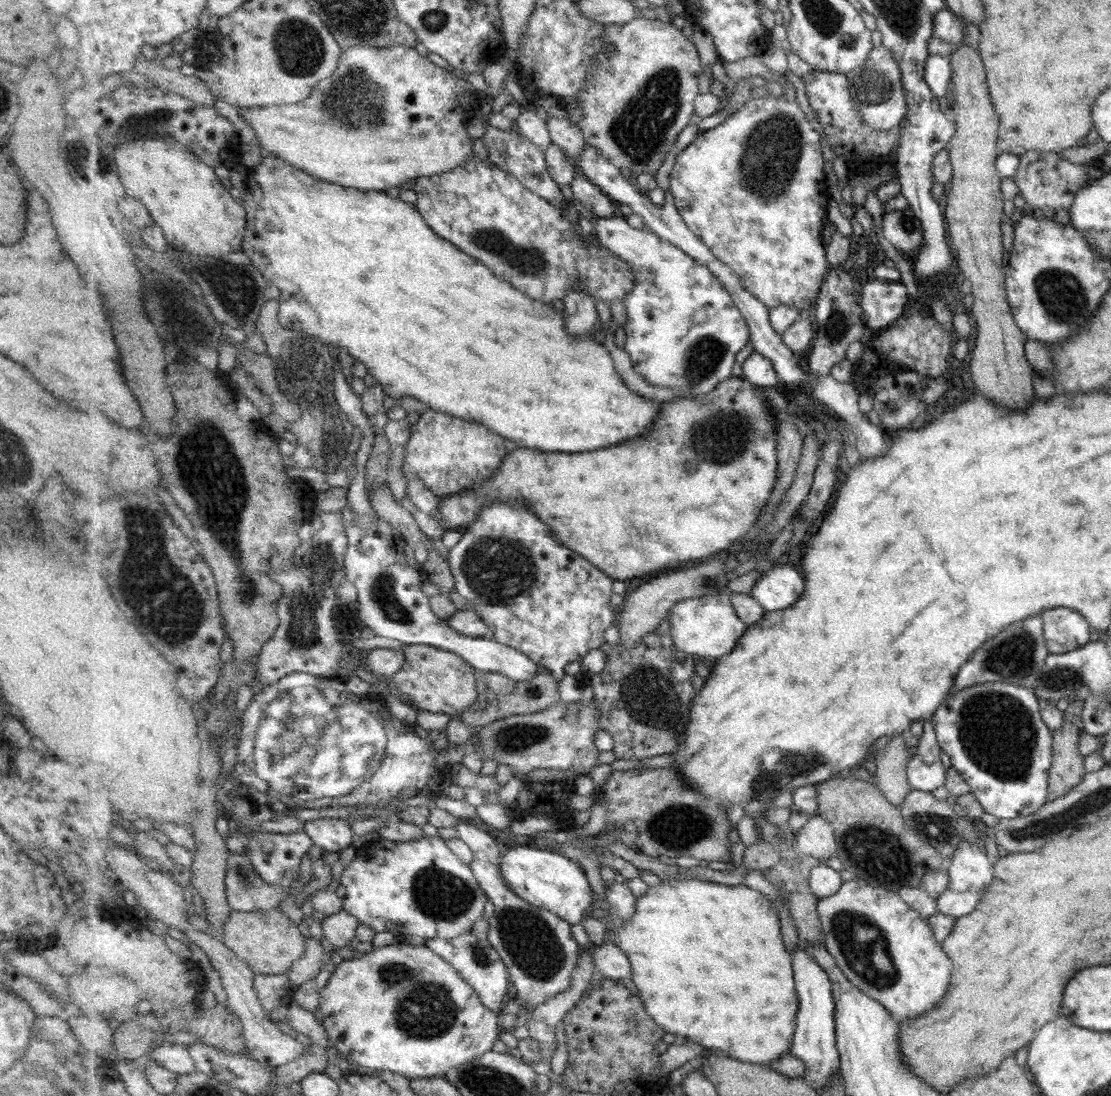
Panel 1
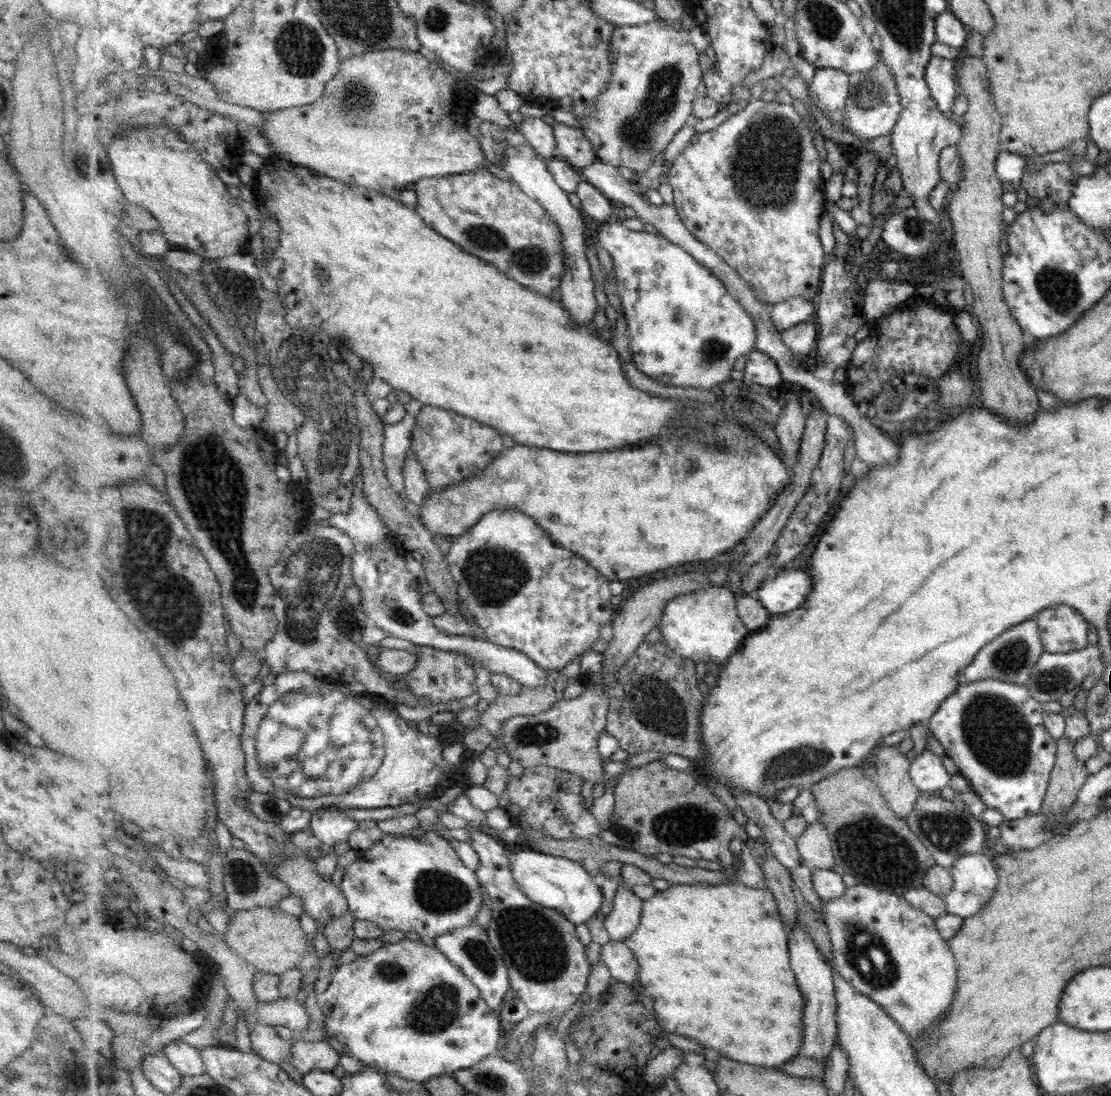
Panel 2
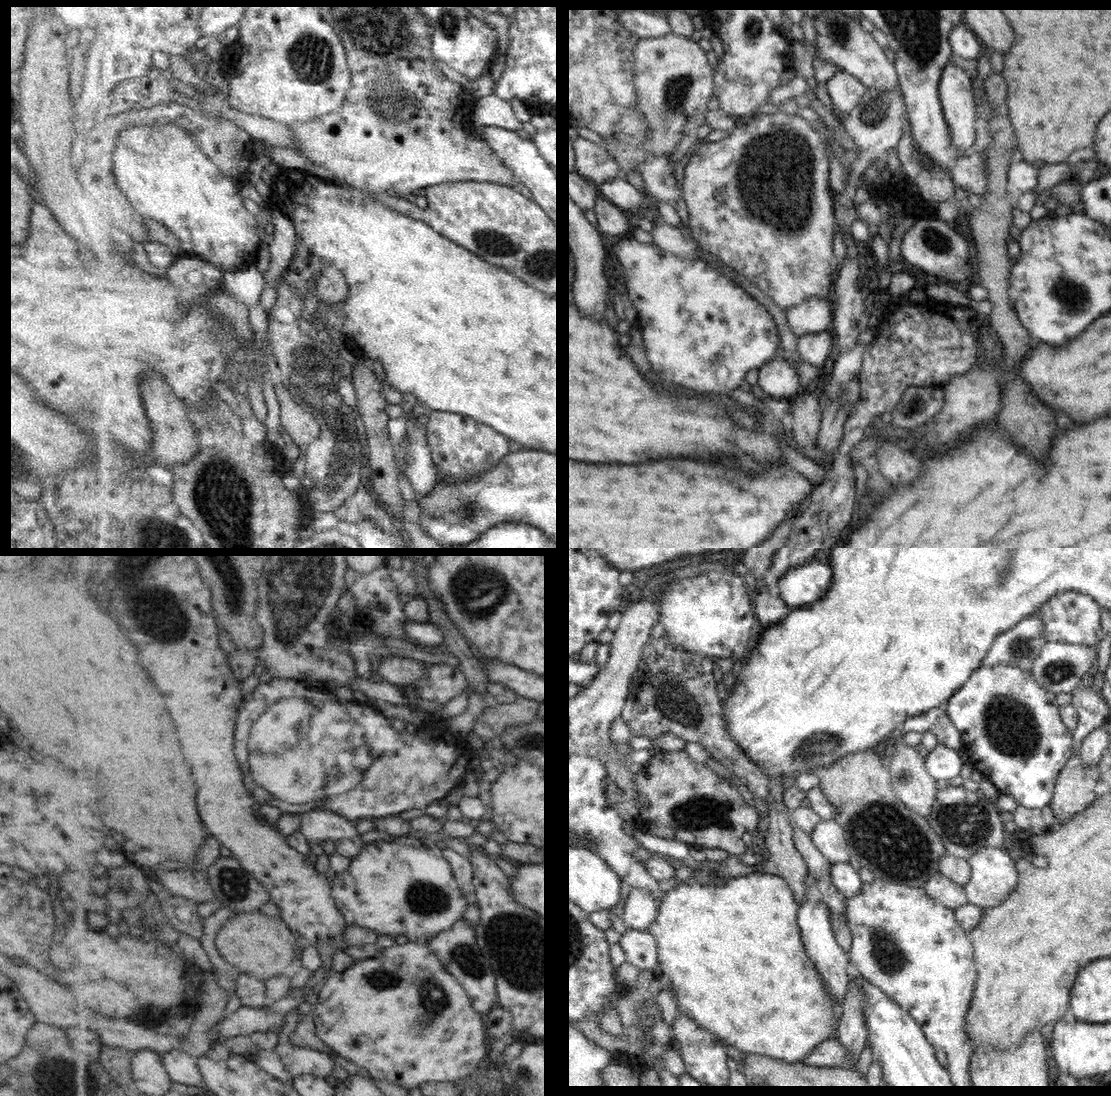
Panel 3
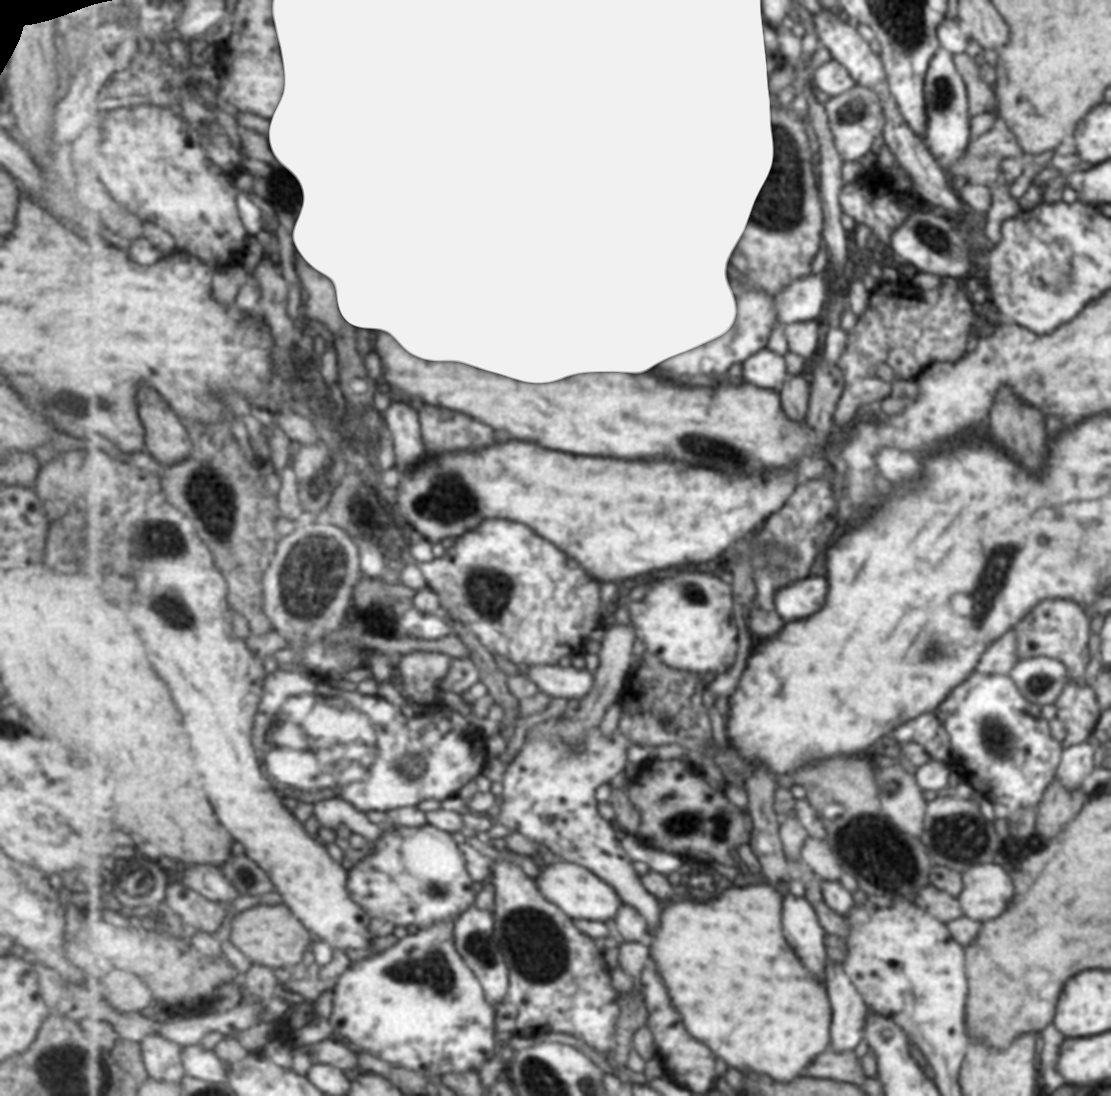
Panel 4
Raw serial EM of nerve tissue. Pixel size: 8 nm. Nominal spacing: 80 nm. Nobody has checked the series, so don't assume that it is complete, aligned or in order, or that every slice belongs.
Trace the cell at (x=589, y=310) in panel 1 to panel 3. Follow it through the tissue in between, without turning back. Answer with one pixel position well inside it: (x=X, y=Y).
(x=591, y=288)

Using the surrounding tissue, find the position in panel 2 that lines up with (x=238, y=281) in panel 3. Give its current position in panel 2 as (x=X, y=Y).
(x=227, y=274)

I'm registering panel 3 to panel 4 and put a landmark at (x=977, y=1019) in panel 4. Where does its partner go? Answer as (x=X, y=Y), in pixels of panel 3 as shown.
(x=990, y=1008)

